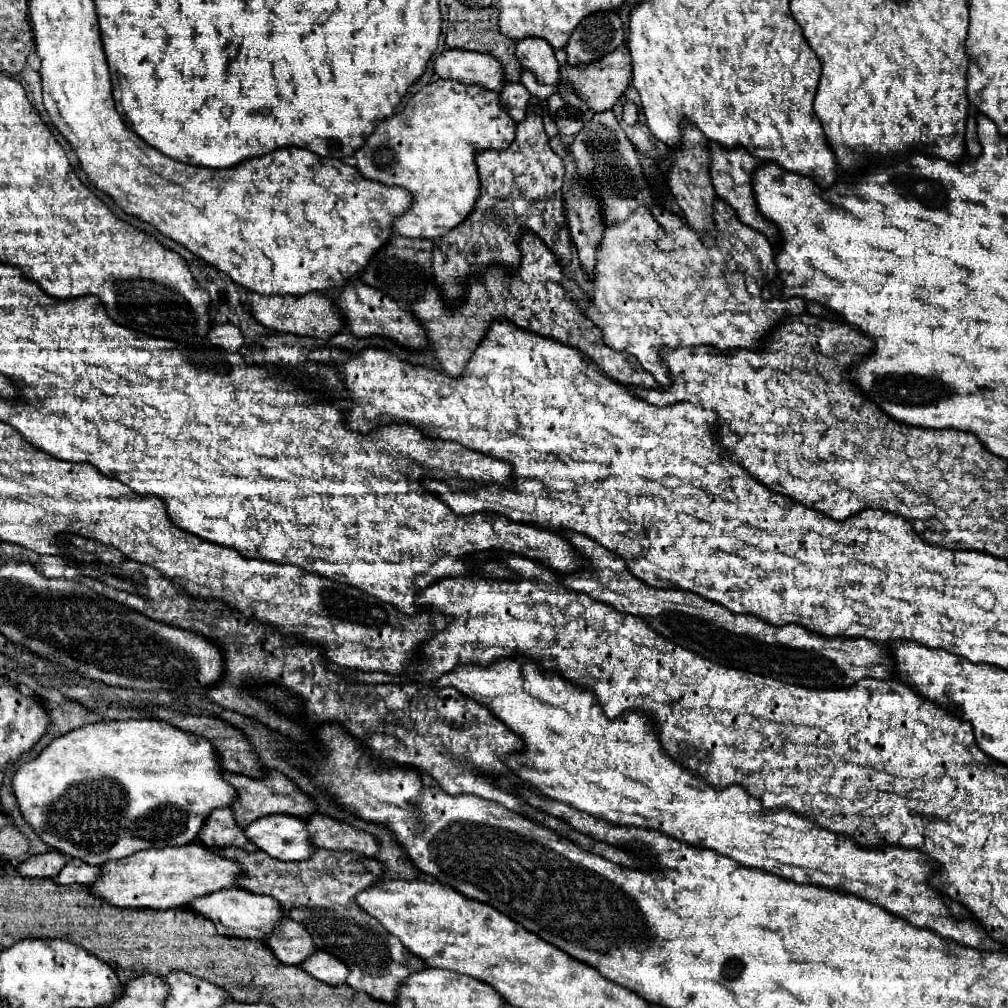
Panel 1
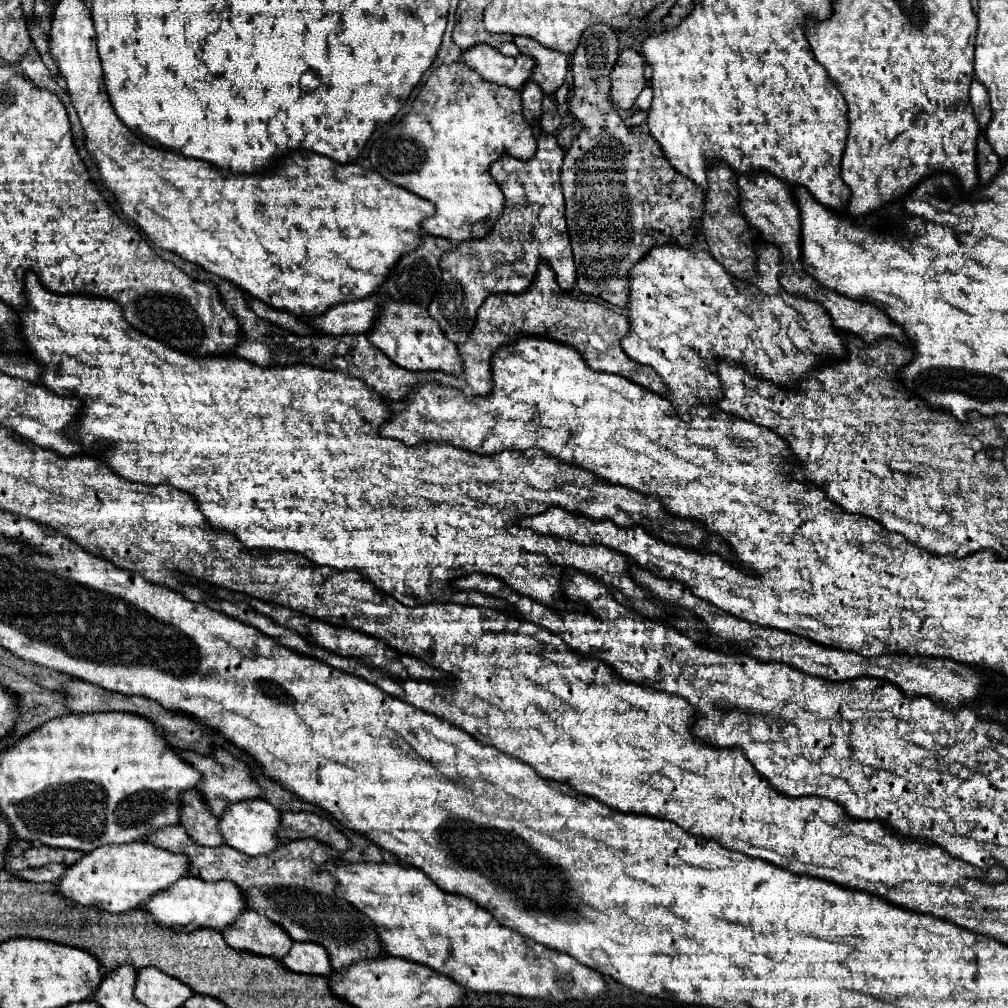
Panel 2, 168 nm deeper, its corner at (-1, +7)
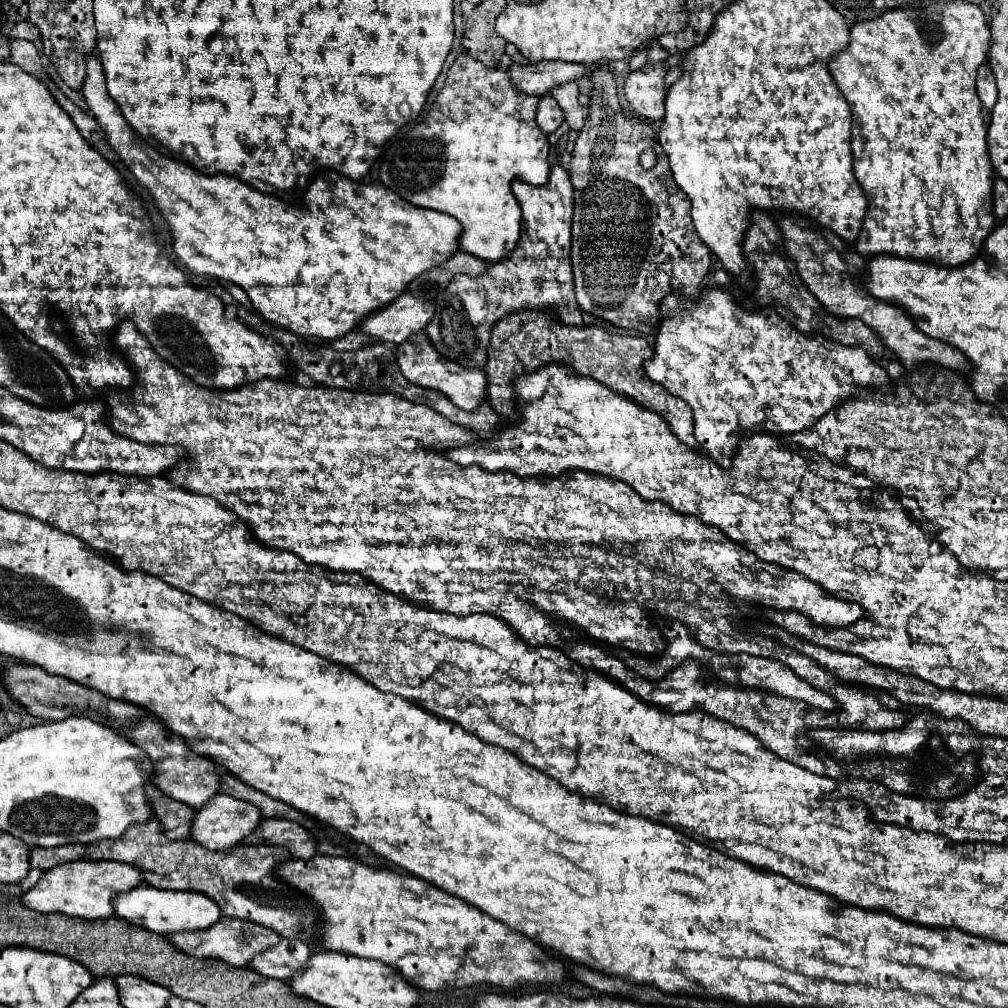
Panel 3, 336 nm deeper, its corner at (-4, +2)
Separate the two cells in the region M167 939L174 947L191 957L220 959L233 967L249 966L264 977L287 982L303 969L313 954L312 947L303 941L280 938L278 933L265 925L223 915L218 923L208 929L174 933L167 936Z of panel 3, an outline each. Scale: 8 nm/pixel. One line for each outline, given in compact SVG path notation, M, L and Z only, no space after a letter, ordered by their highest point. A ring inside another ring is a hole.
M221 916L218 923L203 931L185 931L167 936L174 947L197 959L215 958L232 965L233 967L249 966L250 960L260 952L278 944L281 938L273 929L260 925L254 921L245 921L237 917Z
M281 938L278 944L253 957L249 967L264 977L288 982L303 969L312 954L312 947L303 941Z

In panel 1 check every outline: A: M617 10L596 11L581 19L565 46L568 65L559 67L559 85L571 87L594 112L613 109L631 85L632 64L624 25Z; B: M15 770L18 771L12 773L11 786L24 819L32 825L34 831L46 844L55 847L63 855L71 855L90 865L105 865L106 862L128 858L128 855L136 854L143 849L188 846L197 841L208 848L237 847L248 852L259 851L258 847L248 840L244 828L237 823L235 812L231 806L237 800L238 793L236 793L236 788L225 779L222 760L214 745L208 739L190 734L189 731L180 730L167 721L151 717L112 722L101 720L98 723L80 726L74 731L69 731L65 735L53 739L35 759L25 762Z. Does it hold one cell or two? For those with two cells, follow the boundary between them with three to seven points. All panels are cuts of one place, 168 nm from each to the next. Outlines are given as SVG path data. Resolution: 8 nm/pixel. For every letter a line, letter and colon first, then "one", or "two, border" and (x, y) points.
A: two, border (625, 44), (620, 44), (595, 60), (568, 64)
B: two, border (230, 807), (226, 806), (215, 809), (207, 817), (199, 831), (198, 840)

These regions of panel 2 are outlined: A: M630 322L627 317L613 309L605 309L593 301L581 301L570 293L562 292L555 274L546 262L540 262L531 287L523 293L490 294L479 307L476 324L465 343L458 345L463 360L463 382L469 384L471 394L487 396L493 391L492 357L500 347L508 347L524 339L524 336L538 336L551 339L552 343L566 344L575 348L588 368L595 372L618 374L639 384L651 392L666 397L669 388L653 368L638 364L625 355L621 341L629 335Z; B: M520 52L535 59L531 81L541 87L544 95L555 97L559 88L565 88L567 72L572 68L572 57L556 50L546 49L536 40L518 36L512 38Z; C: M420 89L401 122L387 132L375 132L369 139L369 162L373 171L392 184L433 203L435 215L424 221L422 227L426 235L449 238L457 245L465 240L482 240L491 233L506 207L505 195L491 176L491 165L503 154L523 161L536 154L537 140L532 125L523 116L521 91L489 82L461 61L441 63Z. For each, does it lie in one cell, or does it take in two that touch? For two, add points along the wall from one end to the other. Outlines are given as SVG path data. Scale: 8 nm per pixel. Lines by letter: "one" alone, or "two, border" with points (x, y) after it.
A: one
B: one
C: one

